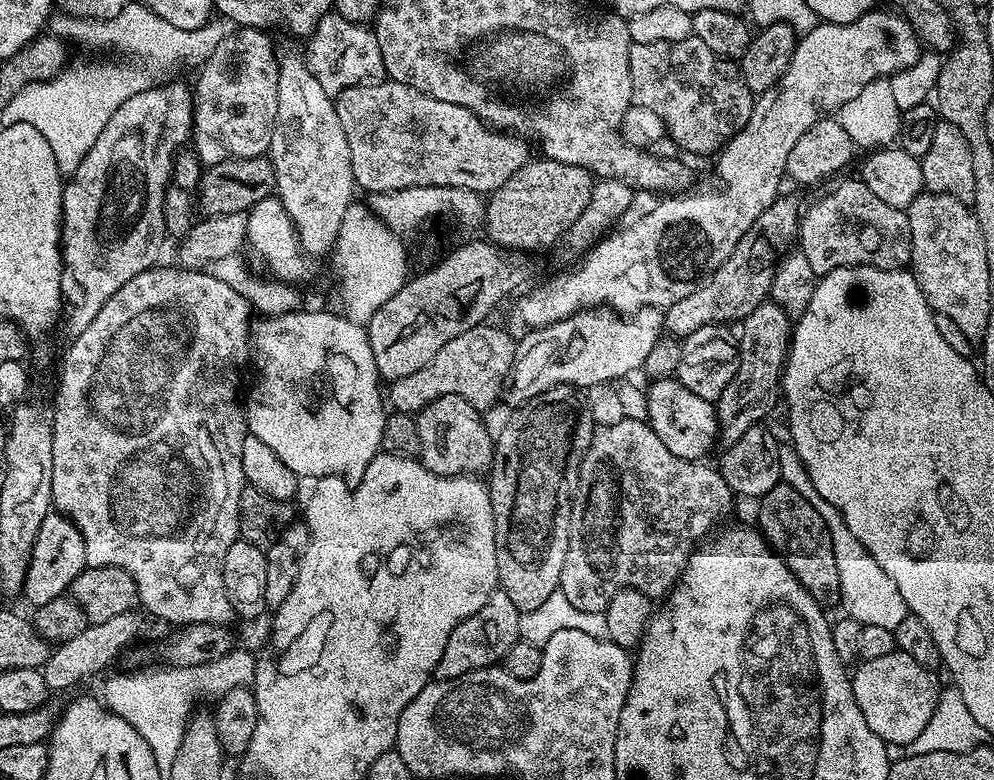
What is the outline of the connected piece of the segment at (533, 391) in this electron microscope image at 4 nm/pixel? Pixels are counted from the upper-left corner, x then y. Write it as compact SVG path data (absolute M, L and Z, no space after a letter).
M600 306L569 316L566 331L531 331L528 341L525 344L523 341L522 347L516 353L516 361L512 364L512 371L506 381L506 400L508 396L512 406L519 406L527 404L536 396L541 396L546 390L558 387L559 384L571 384L577 389L586 390L595 384L619 381L619 376L628 376L631 372L636 372L647 362L648 355L656 348L656 339L659 338L660 332L664 331L664 312L659 308L639 308L631 318L625 318Z

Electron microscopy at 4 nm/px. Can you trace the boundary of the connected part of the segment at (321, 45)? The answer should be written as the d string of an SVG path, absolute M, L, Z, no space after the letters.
M334 10L320 19L311 36L307 37L306 44L308 49L302 52L304 63L330 94L338 94L355 84L379 81L385 75L382 50L375 31L342 18Z

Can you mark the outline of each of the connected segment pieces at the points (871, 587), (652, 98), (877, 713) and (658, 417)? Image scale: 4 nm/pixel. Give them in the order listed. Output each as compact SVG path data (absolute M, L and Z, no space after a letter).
M784 446L780 449L780 478L783 483L794 486L802 498L806 498L822 514L822 522L828 527L828 538L834 546L834 562L838 562L838 582L840 583L840 599L842 608L849 617L857 620L862 626L886 626L895 630L898 622L906 618L910 613L902 594L898 594L898 586L878 566L878 562L858 542L858 538L849 530L844 521L844 515L830 502L826 502L817 492L812 491L810 474L806 466L796 457L796 449Z
M694 35L687 36L685 40L678 42L646 42L645 44L633 44L630 46L630 78L632 79L632 95L635 103L646 106L646 110L652 110L654 114L658 114L658 118L662 118L664 123L664 131L667 139L673 140L677 149L681 153L693 152L696 156L704 156L707 152L712 154L719 153L720 149L727 145L728 141L735 138L737 134L743 132L746 122L752 113L752 105L754 103L754 94L746 86L746 82L740 77L739 67L731 59L714 54L714 50L710 50L710 46L706 46L706 42L702 42Z
M899 650L885 654L882 658L865 660L855 671L851 673L852 689L858 702L858 710L862 710L862 718L866 718L866 726L870 726L870 730L874 730L874 734L878 734L878 738L882 738L885 744L914 742L914 738L918 738L918 734L926 730L926 722L930 722L930 714L934 714L934 706L940 700L942 684L936 681L937 673L914 662L910 654Z
M675 378L656 380L648 388L648 416L646 422L662 438L666 451L683 460L703 461L712 448L718 433L718 419L713 401L703 400L686 390Z

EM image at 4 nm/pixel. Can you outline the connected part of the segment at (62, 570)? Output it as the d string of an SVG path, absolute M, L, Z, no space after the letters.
M53 510L48 513L46 522L42 522L42 530L38 530L38 538L34 542L34 550L30 558L30 566L22 596L32 606L45 604L54 598L65 595L71 589L74 578L82 574L87 565L86 546L78 526L67 515Z

